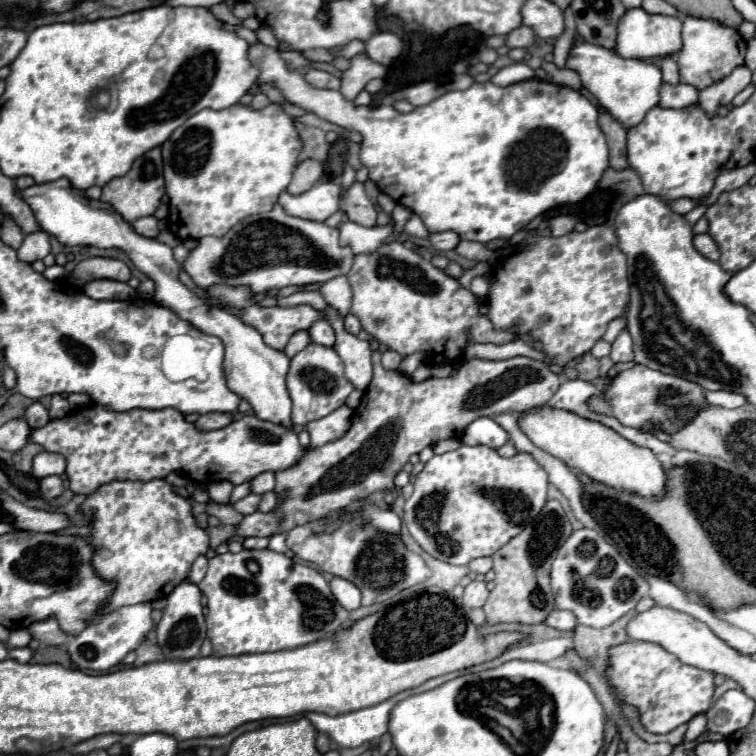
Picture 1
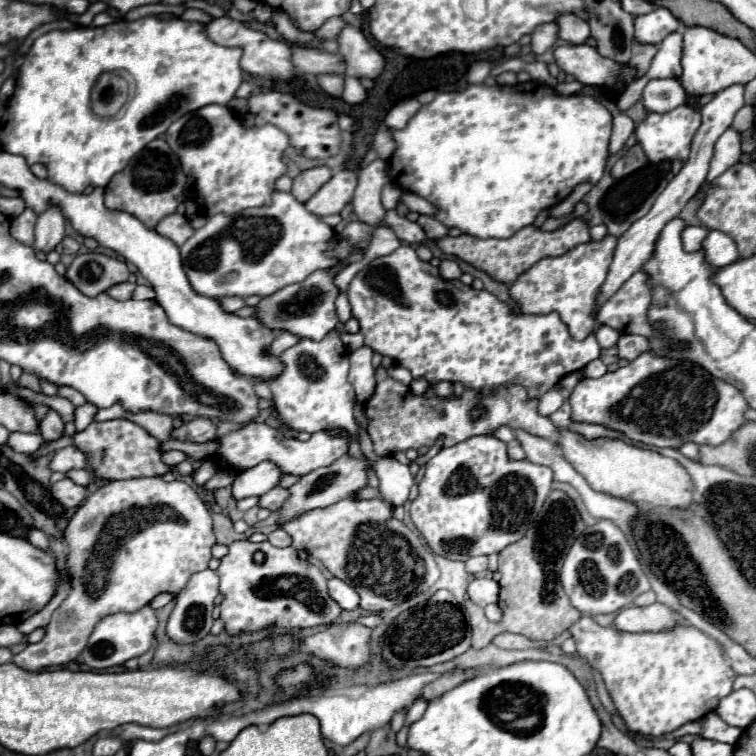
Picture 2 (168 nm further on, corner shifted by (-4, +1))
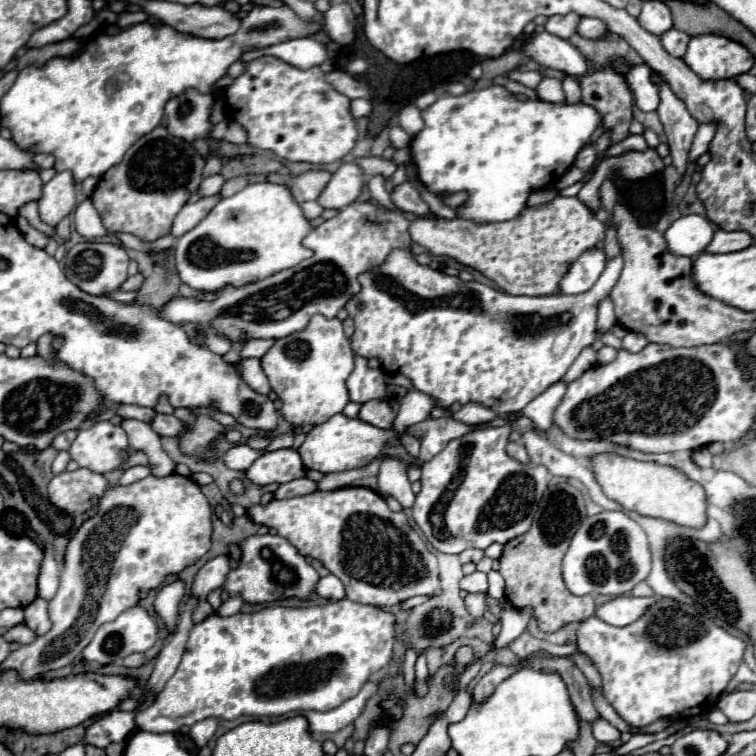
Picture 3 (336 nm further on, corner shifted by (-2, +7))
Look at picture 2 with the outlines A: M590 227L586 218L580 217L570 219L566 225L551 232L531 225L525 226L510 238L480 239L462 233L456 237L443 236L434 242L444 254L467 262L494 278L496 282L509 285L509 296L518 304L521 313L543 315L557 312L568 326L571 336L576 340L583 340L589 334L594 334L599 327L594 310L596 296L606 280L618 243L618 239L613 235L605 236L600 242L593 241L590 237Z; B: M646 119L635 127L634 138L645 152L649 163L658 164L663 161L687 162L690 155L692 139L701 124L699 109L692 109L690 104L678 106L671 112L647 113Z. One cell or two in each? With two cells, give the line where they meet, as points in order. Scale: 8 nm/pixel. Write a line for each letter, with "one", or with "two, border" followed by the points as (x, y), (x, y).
A: two, border (592, 241), (580, 243), (556, 257), (548, 256), (540, 259), (509, 285)
B: one

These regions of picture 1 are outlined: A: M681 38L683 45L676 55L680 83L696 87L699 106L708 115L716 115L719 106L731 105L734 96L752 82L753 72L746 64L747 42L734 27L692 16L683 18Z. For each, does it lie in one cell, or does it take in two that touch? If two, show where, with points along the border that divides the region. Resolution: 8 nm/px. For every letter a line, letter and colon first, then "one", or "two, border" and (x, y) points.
A: two, border (745, 64), (736, 66), (725, 76), (699, 90)

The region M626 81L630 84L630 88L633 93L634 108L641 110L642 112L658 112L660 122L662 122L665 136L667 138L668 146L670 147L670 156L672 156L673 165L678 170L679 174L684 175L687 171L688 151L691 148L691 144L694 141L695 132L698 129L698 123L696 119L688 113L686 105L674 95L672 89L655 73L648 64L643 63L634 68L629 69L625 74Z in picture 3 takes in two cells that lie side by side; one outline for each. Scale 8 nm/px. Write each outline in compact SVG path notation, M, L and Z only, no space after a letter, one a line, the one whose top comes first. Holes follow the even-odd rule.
M643 63L625 74L633 93L634 108L642 112L654 112L661 104L661 85L653 81L653 70Z
M653 73L653 81L661 85L661 104L655 111L658 112L666 132L669 155L672 156L673 165L678 173L684 175L687 172L688 151L694 141L699 122L688 113L686 105L674 95L660 76Z

